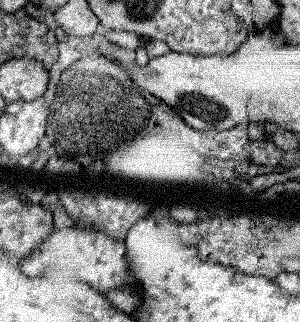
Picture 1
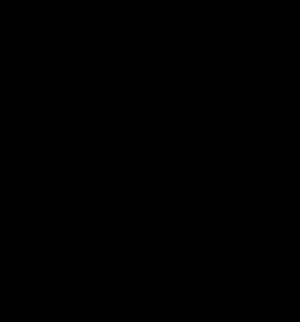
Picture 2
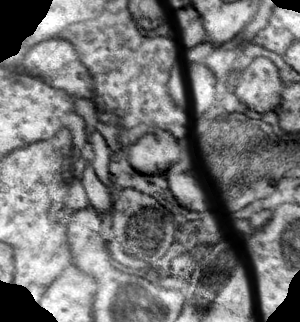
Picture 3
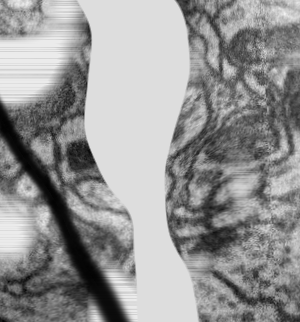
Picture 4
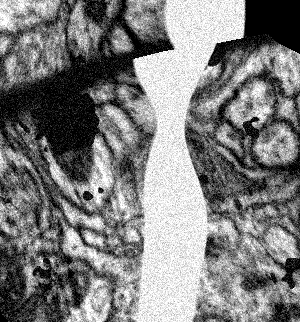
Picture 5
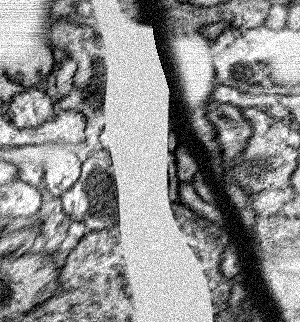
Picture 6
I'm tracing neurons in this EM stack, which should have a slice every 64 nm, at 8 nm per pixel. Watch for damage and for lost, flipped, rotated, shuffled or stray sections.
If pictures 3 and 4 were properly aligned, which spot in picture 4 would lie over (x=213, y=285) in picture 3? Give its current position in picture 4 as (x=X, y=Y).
(x=253, y=47)

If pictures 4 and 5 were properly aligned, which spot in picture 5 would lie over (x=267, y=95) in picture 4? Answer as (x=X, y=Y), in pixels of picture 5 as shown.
(x=32, y=253)

